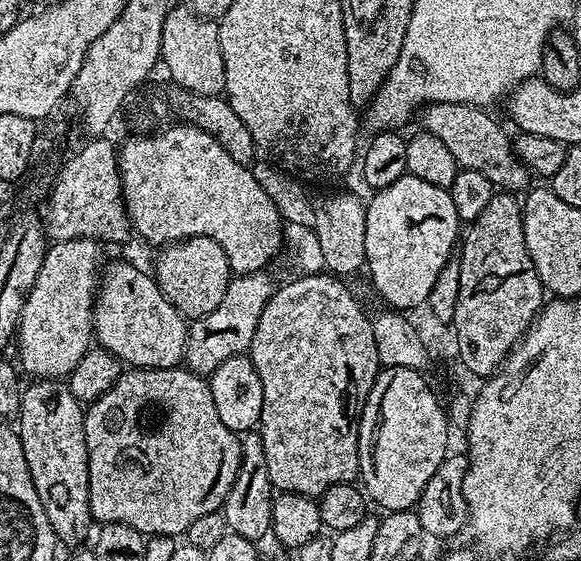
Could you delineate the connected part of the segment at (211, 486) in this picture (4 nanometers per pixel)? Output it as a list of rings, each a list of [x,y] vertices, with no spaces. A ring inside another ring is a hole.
[[[129,367],[97,400],[87,405],[84,414],[84,433],[86,434],[86,450],[88,451],[88,473],[90,474],[90,514],[97,525],[125,524],[134,530],[144,533],[145,537],[170,536],[180,538],[196,518],[223,509],[226,494],[230,494],[230,486],[234,486],[234,478],[240,469],[240,436],[222,426],[222,418],[218,418],[218,410],[214,408],[214,394],[210,392],[207,379],[189,372],[187,367],[174,368],[134,368]]]

